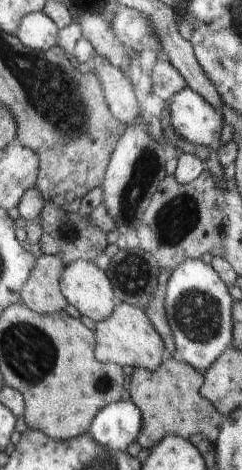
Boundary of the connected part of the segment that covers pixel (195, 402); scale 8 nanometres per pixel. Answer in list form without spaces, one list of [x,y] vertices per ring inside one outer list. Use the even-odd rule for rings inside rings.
[[[176,356],[165,360],[156,372],[143,368],[134,368],[130,372],[127,396],[144,413],[144,427],[137,436],[137,443],[141,447],[153,449],[169,434],[186,439],[201,434],[215,445],[221,435],[225,415],[217,411],[212,402],[199,395],[204,374]]]

